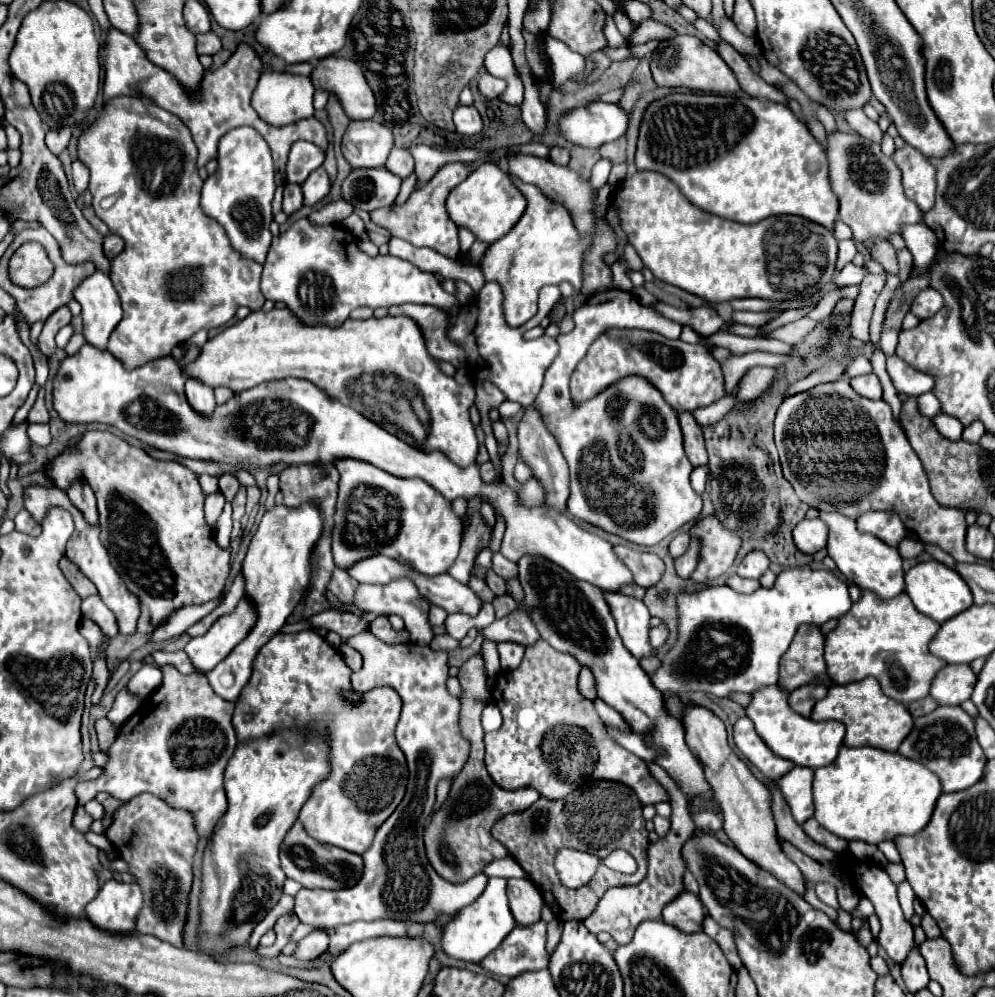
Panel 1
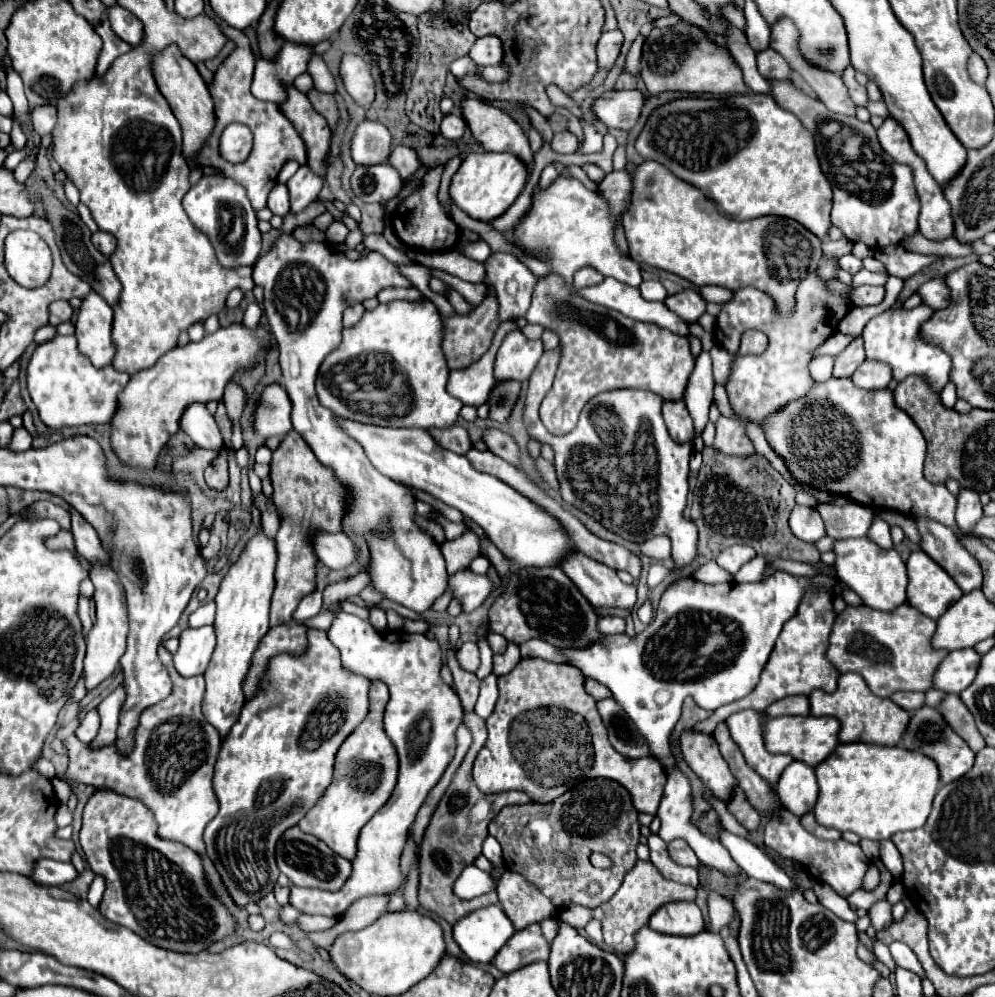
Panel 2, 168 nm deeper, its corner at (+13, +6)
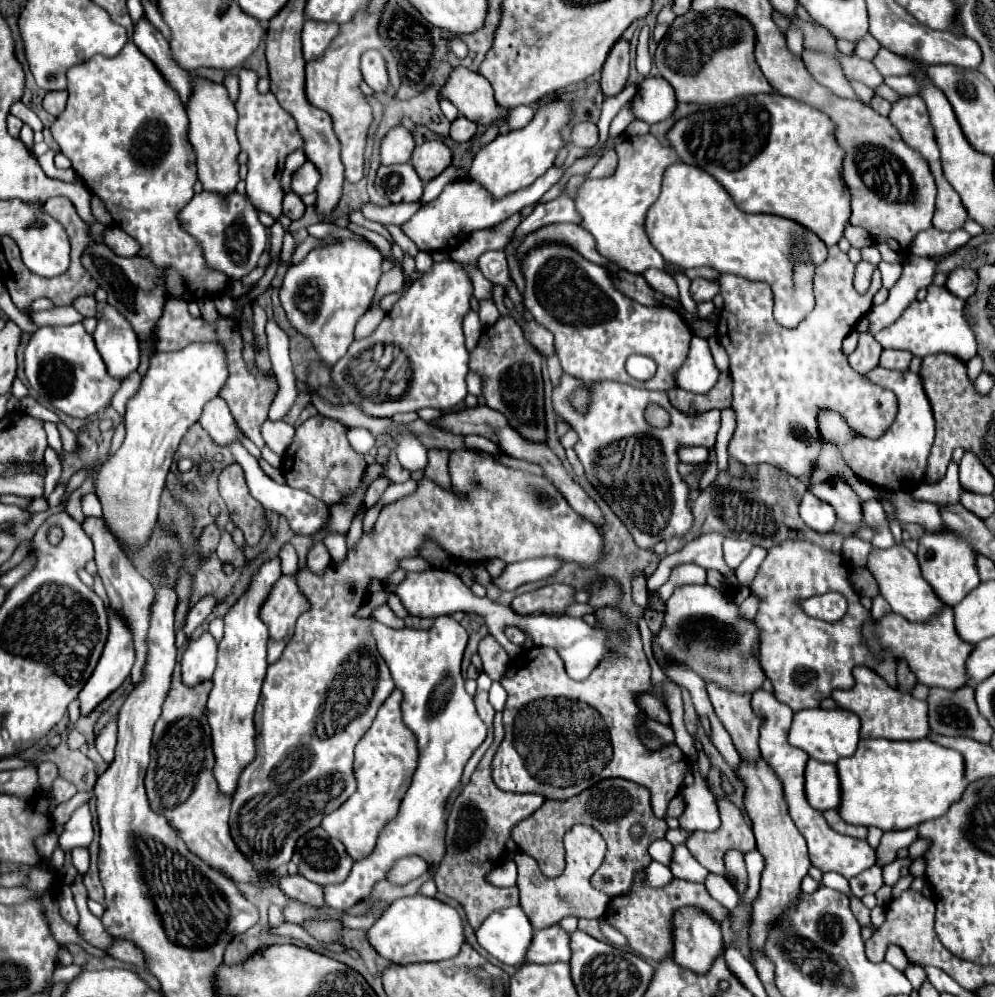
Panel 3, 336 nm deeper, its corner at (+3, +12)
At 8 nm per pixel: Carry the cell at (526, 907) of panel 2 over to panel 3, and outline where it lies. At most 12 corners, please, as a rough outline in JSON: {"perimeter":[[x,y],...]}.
{"perimeter":[[589,825],[565,833],[566,866],[543,877],[519,851],[521,909],[535,931],[569,915],[599,919],[611,901],[589,877],[605,839]]}

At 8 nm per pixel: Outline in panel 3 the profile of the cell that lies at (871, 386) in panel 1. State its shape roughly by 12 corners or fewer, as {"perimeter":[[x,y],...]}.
{"perimeter":[[903,349],[881,353],[881,367],[905,371],[913,355]]}

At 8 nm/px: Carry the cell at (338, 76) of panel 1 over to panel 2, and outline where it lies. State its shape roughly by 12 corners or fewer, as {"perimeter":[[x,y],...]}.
{"perimeter":[[343,55],[339,65],[347,93],[357,105],[375,99],[373,77],[361,57]]}

